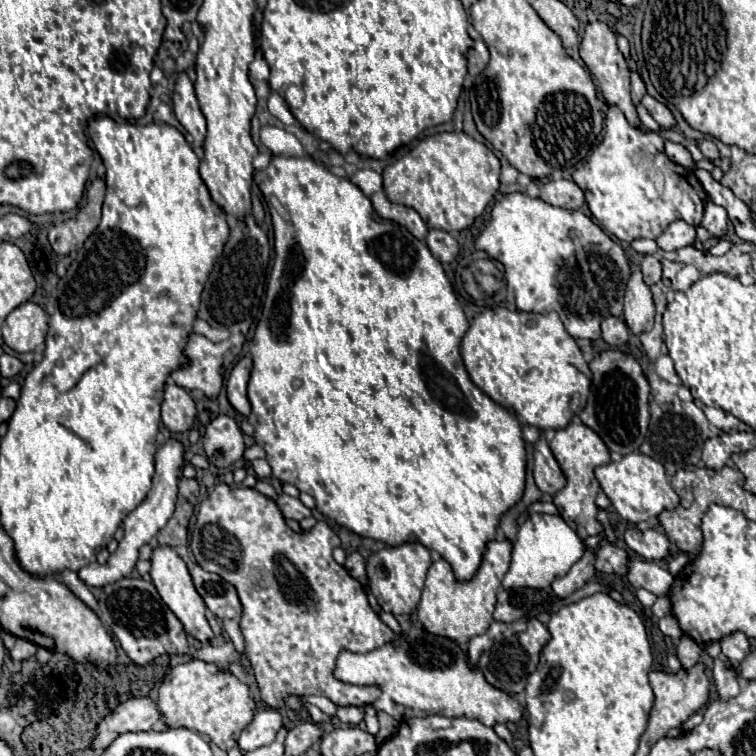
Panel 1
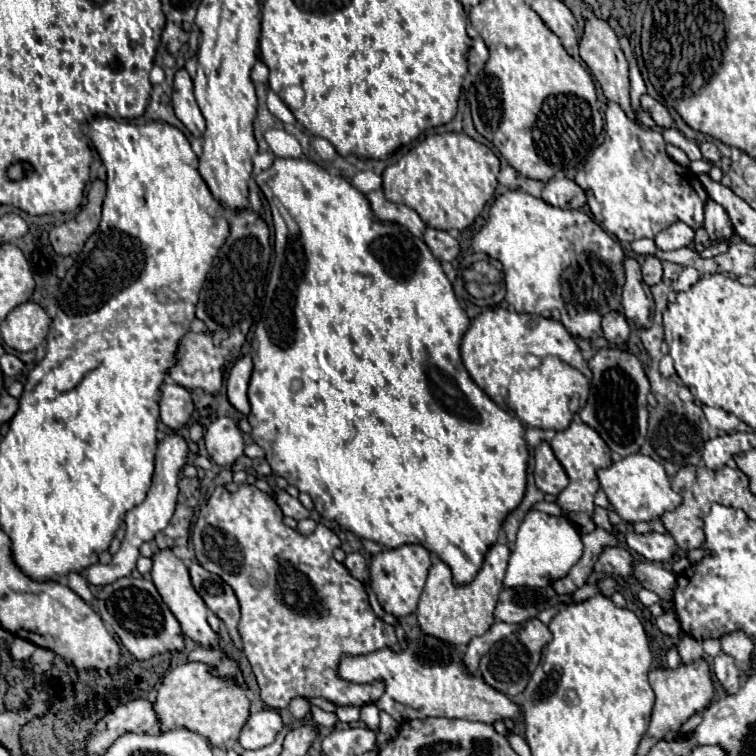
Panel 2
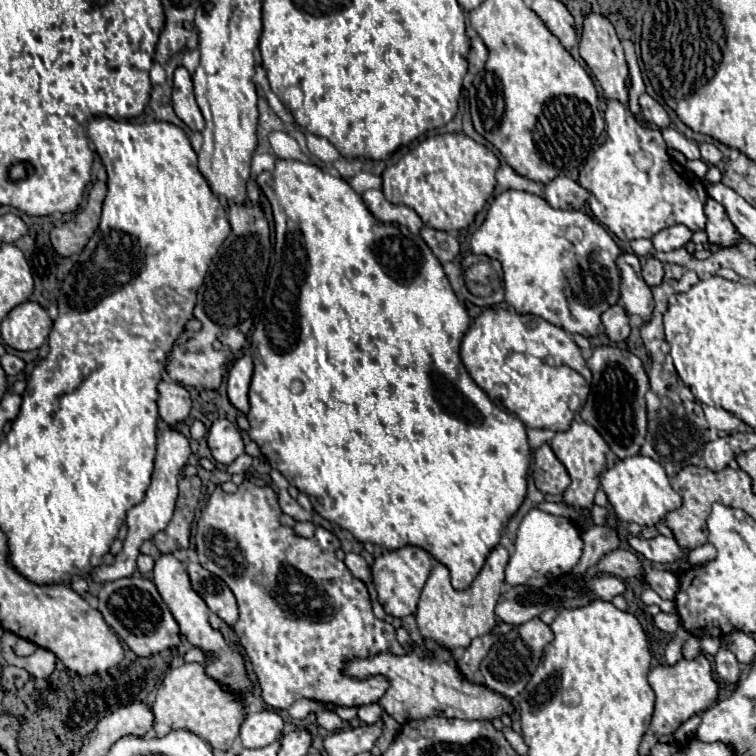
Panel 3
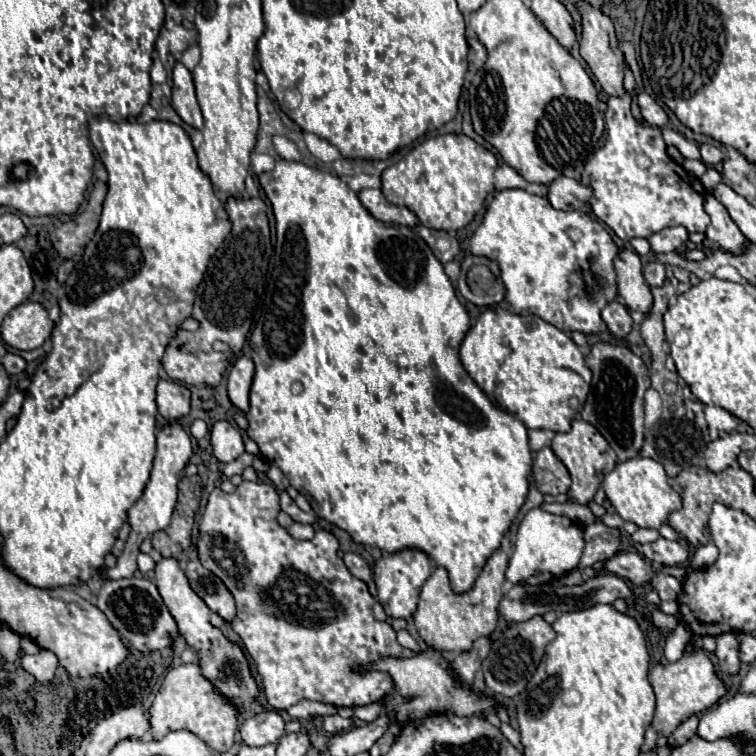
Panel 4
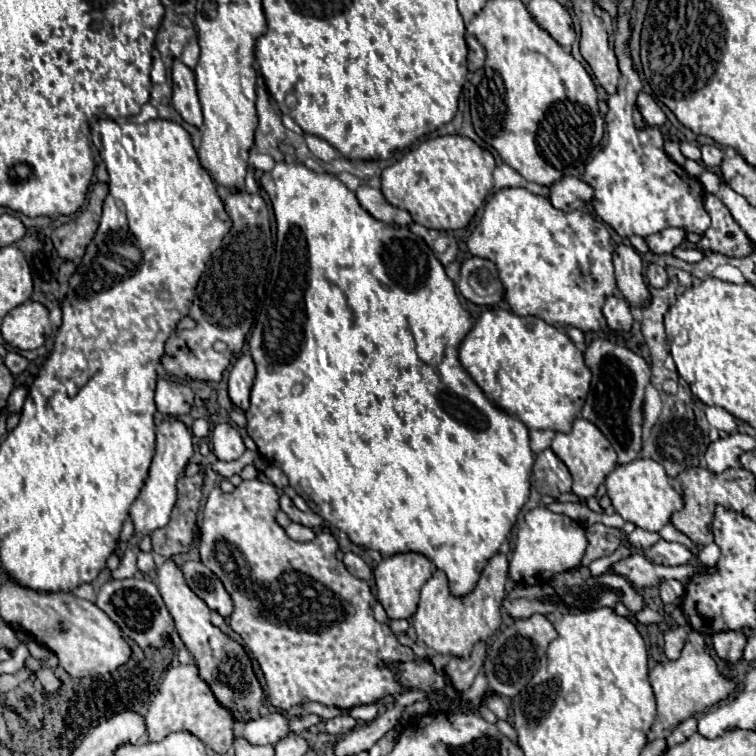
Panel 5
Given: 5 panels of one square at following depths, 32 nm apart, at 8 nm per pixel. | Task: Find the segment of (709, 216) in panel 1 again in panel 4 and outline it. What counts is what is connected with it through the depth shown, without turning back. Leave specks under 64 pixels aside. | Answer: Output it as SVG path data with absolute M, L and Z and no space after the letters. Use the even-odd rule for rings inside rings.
M706 194L704 210L712 218L712 222L706 230L706 240L702 242L704 248L718 248L718 250L726 250L726 252L736 254L736 256L744 254L746 244L748 244L746 236L734 224L728 210L712 194Z

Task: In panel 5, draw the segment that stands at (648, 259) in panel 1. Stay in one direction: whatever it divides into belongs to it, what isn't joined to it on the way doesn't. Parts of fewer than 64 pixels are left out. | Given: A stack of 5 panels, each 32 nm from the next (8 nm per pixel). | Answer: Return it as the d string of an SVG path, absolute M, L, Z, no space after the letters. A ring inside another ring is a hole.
M650 264L646 270L646 278L654 288L664 288L668 284L668 274L666 268L660 264Z

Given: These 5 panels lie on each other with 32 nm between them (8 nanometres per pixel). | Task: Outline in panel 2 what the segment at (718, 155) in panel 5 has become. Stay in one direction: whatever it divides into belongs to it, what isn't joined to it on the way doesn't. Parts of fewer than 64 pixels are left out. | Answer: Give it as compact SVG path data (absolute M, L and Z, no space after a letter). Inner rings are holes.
M702 142L702 144L700 144L700 150L702 150L702 158L708 160L710 164L716 164L716 162L722 158L720 150L718 150L712 142Z

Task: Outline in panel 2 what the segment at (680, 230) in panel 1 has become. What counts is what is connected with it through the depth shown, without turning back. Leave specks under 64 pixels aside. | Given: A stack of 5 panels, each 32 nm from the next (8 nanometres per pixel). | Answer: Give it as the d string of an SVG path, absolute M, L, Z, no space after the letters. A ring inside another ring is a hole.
M672 224L654 238L654 244L658 250L678 250L692 244L692 240L694 240L692 228L688 228L686 224Z

